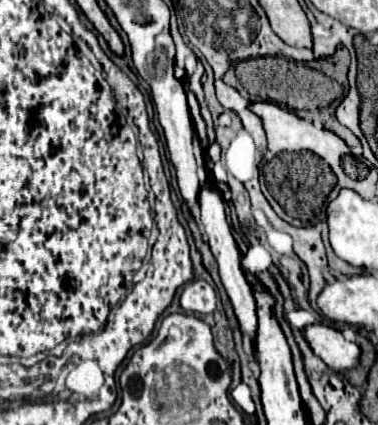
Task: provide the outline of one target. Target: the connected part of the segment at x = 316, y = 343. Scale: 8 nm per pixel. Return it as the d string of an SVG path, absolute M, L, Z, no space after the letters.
M309 326L305 328L305 338L313 352L335 372L347 372L359 364L361 348L355 342L345 340L345 336L331 326Z

